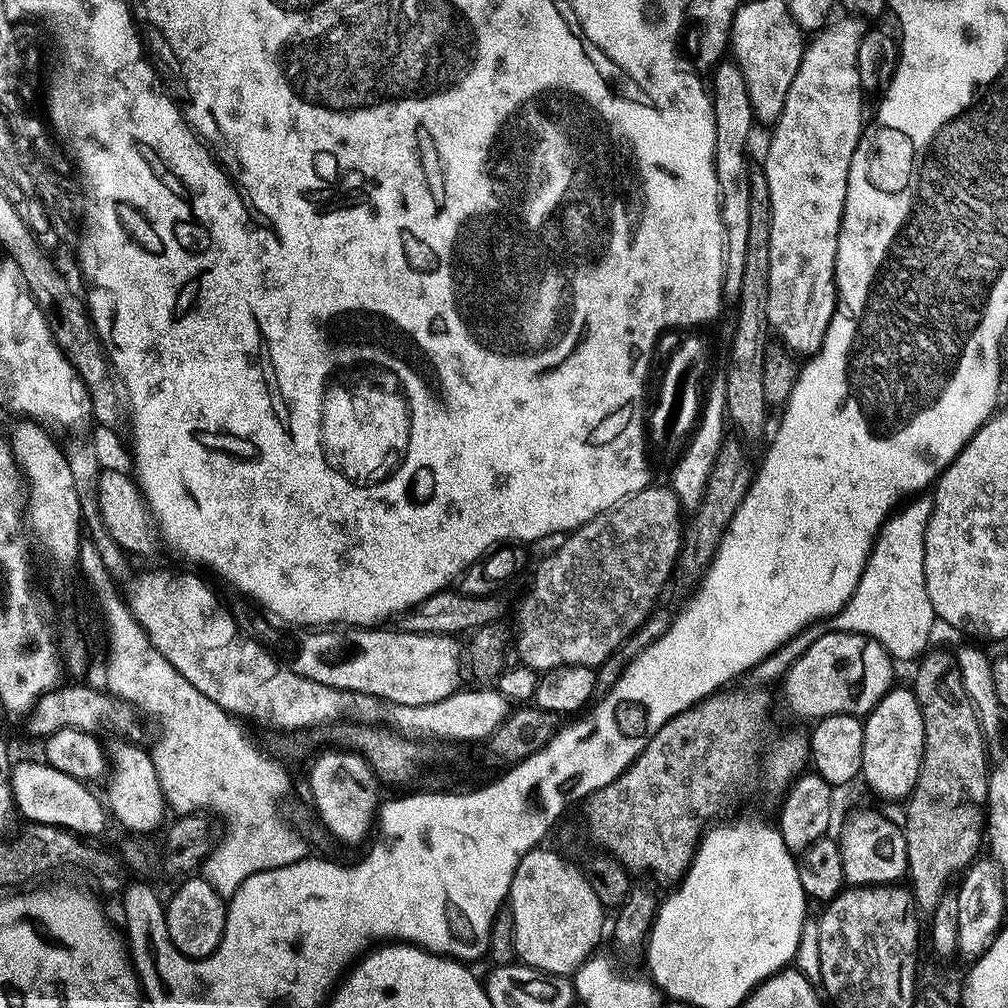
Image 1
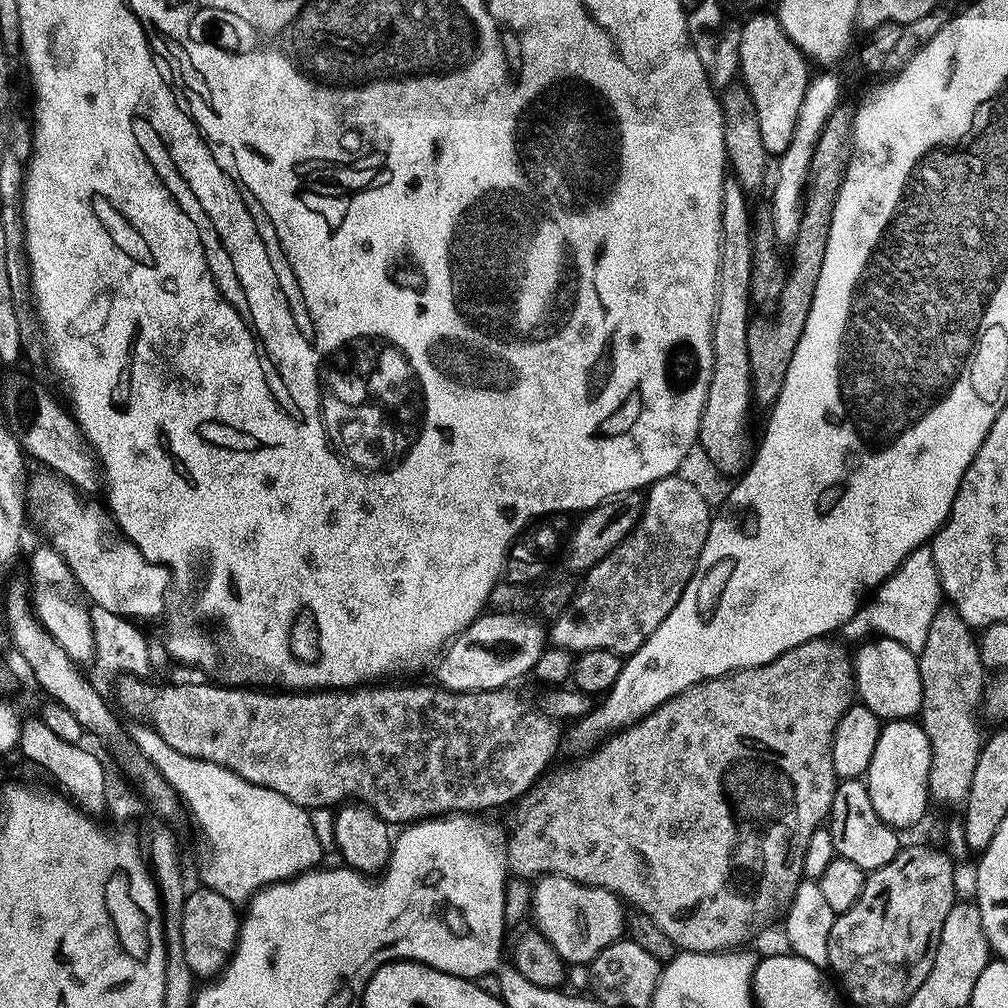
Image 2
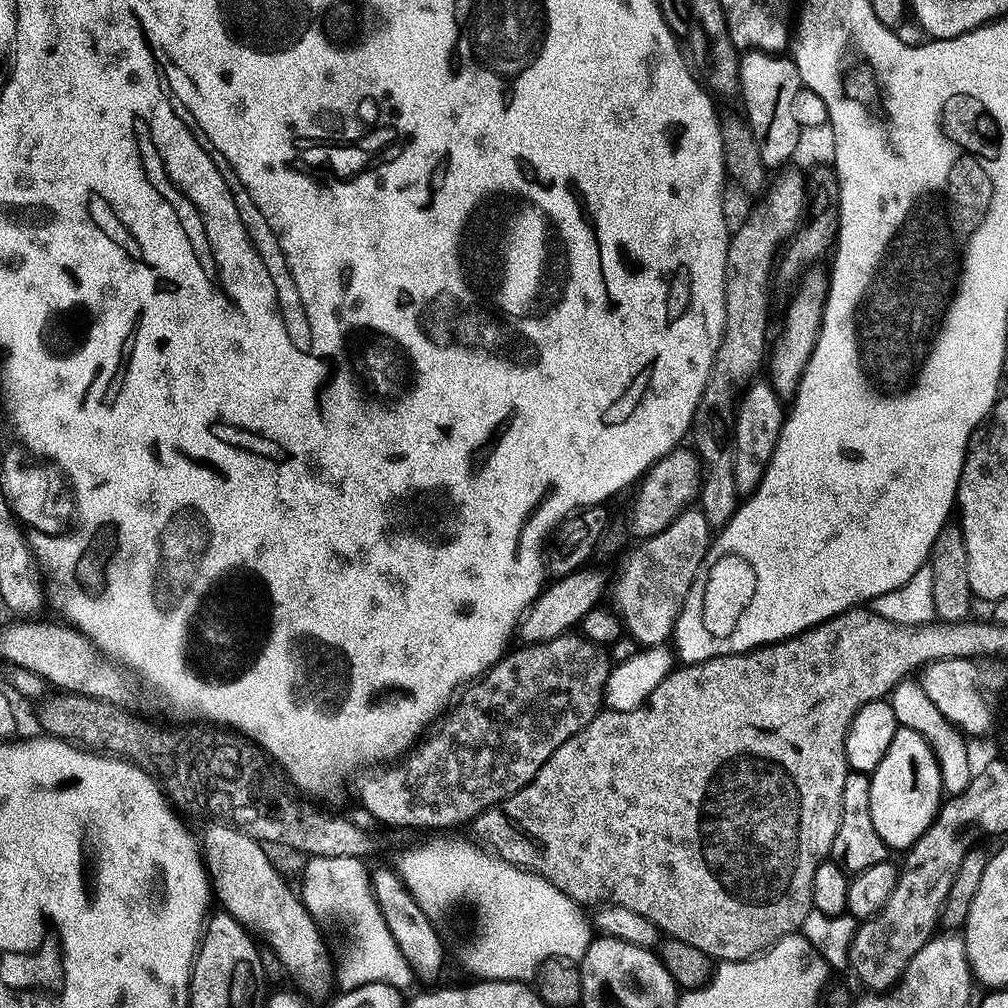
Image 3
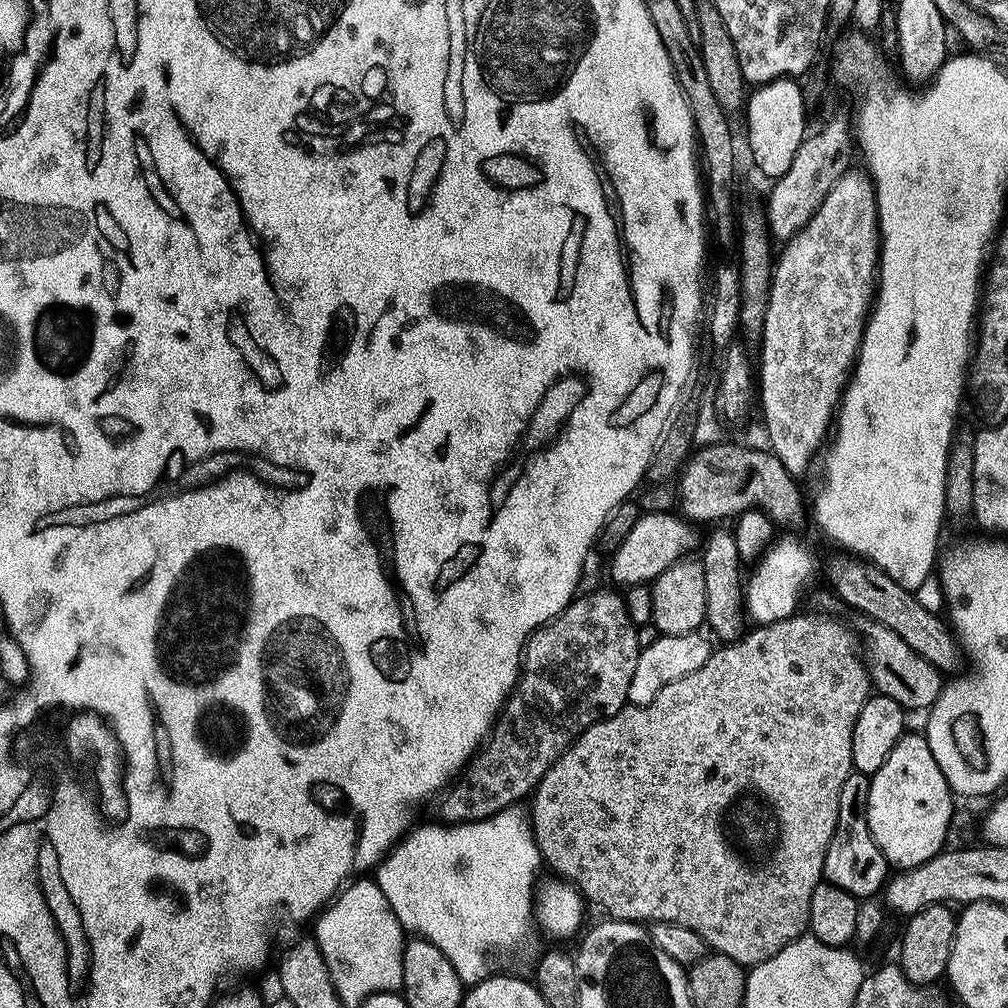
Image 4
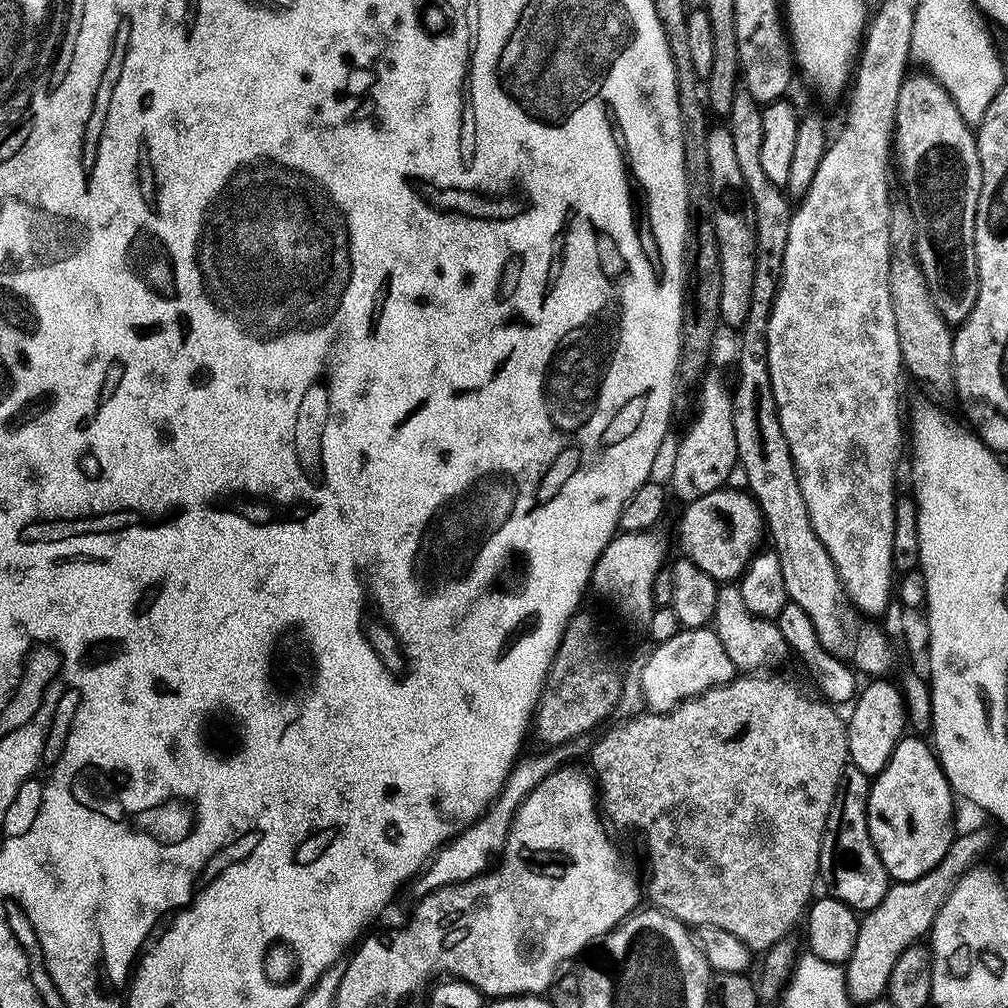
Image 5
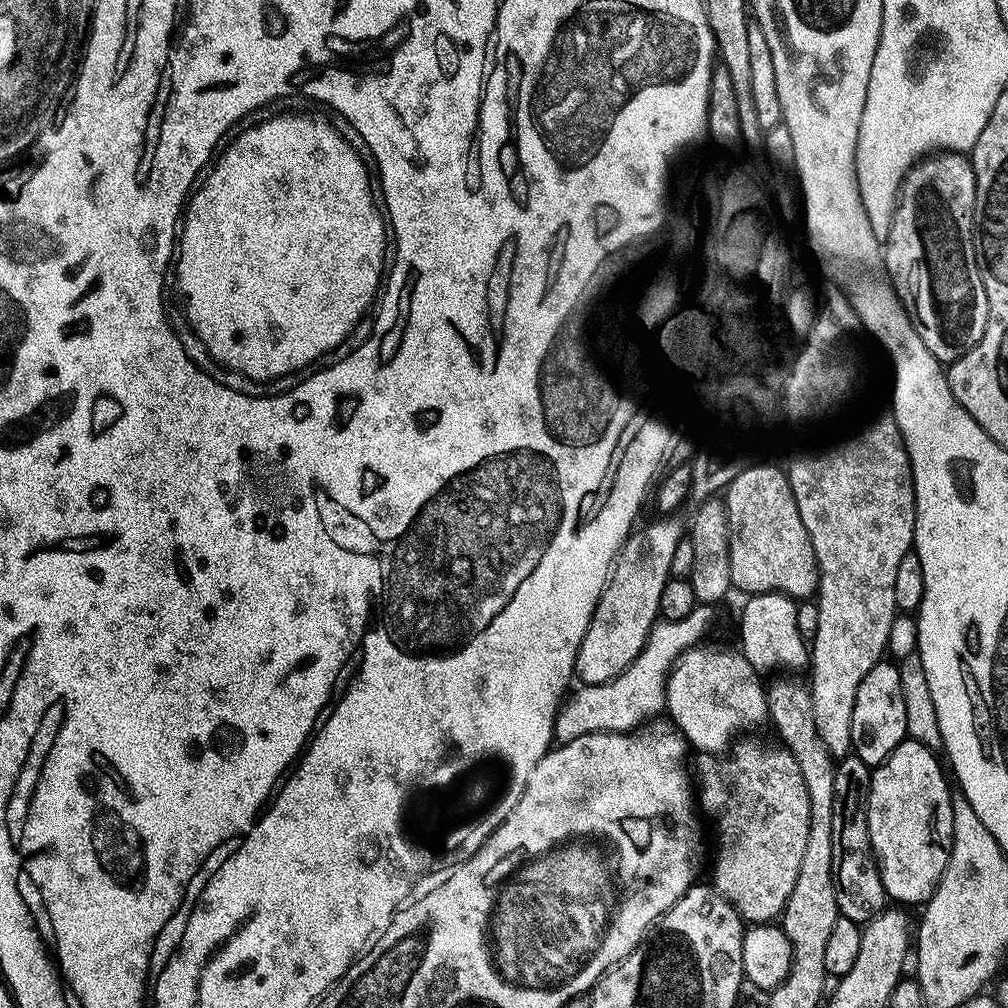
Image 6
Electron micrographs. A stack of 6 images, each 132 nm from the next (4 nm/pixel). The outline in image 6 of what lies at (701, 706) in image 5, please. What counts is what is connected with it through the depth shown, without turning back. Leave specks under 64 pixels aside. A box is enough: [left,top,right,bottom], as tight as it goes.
[694,744,811,925]

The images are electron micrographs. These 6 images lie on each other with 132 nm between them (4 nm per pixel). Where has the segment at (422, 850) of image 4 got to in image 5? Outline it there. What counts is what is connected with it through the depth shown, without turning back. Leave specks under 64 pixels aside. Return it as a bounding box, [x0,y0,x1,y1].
[414,742,580,893]

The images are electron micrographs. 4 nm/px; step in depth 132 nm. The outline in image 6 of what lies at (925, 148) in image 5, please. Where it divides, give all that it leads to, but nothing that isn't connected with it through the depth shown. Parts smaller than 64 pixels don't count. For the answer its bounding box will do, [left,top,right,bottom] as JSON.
[883,152,988,366]

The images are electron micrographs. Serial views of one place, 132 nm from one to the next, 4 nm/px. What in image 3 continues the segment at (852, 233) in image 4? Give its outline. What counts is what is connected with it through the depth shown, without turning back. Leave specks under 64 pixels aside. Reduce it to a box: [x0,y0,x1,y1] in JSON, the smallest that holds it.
[766,270,828,398]

